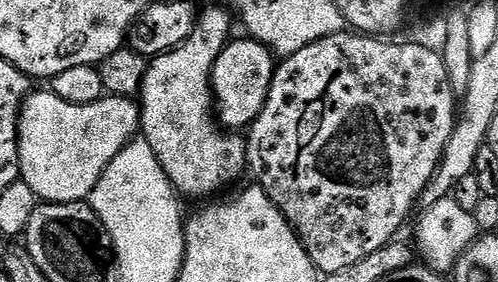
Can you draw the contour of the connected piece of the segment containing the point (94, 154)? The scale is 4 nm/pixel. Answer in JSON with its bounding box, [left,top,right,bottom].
[17,90,140,203]

